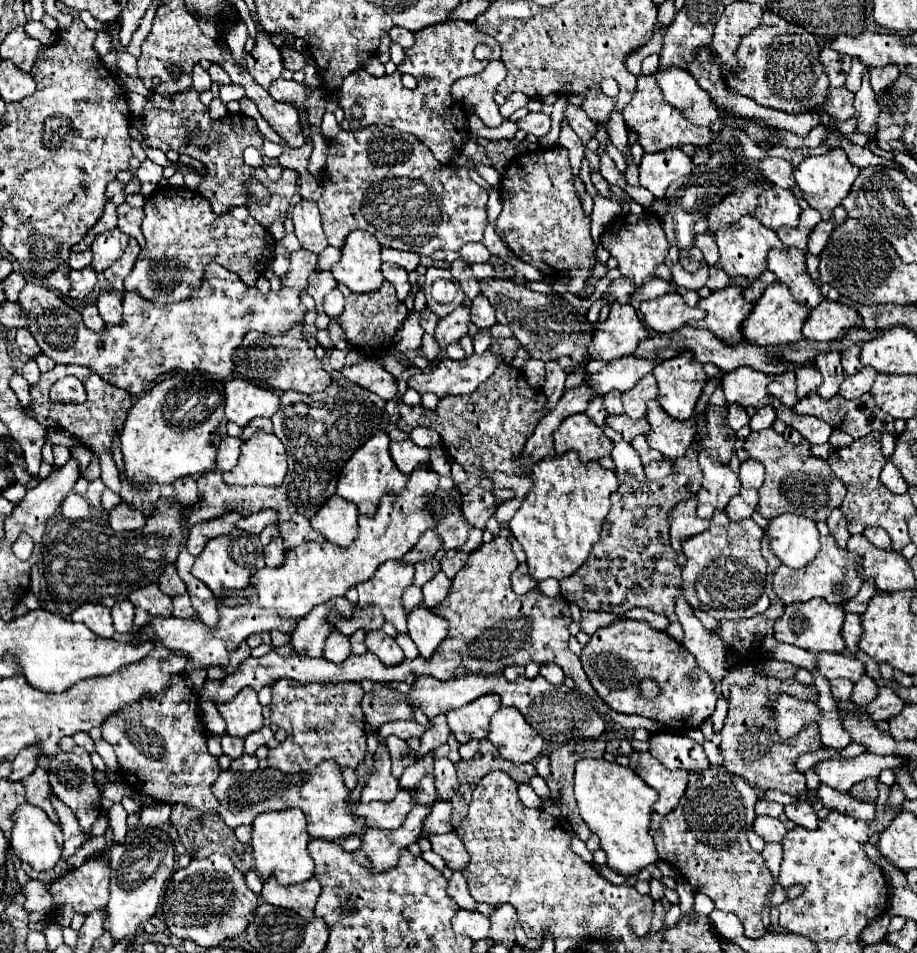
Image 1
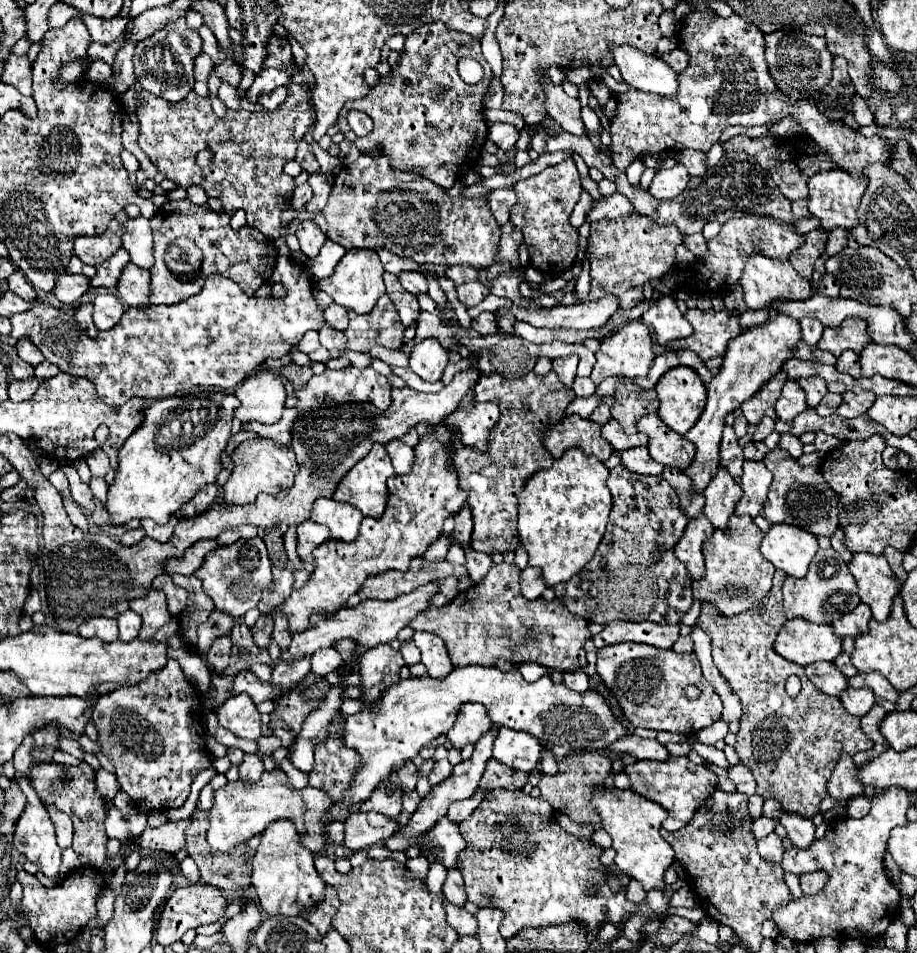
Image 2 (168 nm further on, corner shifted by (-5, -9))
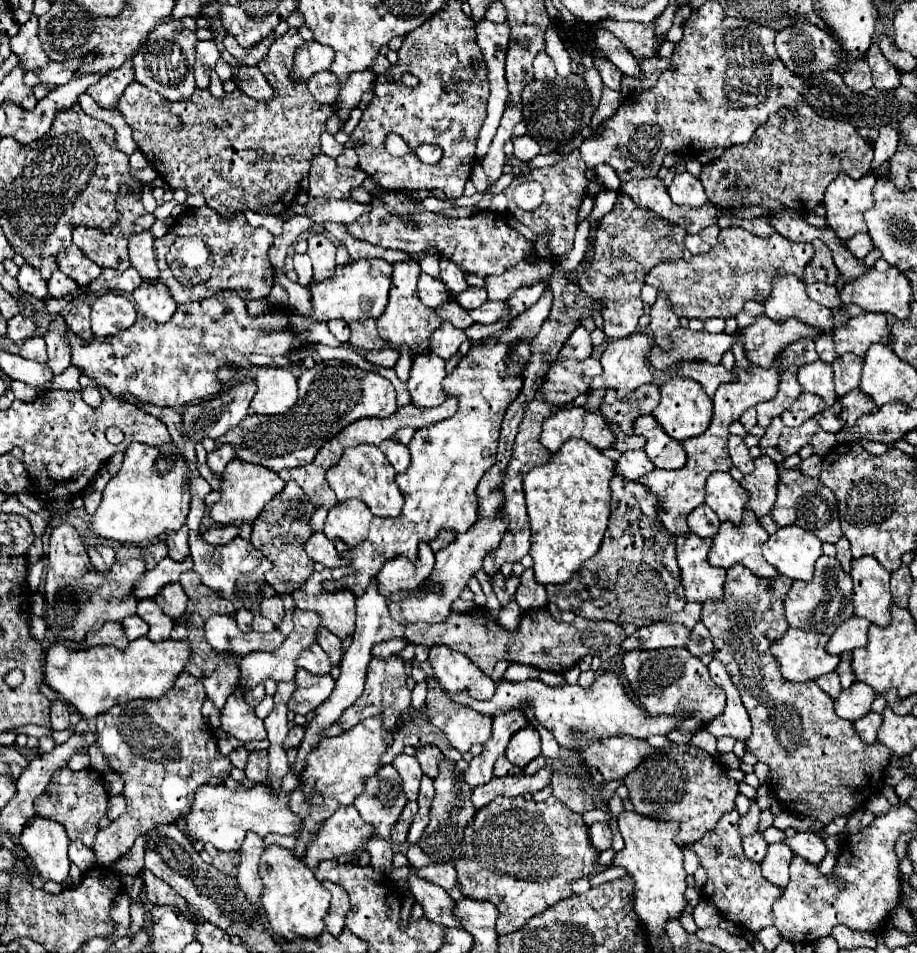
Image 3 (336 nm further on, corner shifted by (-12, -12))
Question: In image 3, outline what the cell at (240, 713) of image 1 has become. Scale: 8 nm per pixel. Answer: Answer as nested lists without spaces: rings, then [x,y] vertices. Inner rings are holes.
[[[232,692],[220,710],[220,722],[222,730],[240,742],[252,742],[252,740],[264,740],[266,728],[260,718],[256,718],[254,708],[246,704],[244,694]]]

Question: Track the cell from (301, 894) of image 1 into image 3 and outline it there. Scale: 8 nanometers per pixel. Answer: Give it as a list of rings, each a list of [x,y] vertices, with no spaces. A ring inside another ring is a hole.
[[[342,888],[340,892],[334,892],[334,898],[330,902],[330,910],[324,918],[326,922],[326,930],[332,934],[332,936],[340,936],[340,932],[344,930],[344,918],[346,918],[346,912],[350,908],[350,902],[348,902],[348,894],[346,890]]]

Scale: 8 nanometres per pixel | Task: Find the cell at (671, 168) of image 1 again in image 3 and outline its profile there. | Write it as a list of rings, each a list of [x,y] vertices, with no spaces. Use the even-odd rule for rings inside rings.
[[[682,172],[682,174],[674,176],[672,186],[668,188],[668,194],[670,194],[672,202],[676,202],[676,204],[704,206],[704,202],[708,202],[702,182],[696,176],[692,176],[690,172]]]

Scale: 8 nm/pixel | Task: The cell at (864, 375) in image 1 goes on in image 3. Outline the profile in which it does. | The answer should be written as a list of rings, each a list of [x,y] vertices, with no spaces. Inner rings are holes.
[[[852,390],[846,396],[842,396],[840,404],[842,404],[842,412],[840,412],[838,418],[844,426],[854,424],[860,416],[878,410],[876,404],[872,400],[868,400],[868,396],[864,396],[860,390]]]

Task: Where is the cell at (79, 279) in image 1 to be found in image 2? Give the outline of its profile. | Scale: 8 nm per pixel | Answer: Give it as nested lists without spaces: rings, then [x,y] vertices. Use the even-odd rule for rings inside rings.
[[[63,273],[57,277],[55,285],[55,297],[61,303],[75,303],[89,291],[89,279],[83,275],[73,275],[73,273]]]

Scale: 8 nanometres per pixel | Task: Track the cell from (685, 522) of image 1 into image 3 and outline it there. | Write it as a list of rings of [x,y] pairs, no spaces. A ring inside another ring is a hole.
[[[690,534],[688,538],[676,538],[676,560],[680,568],[682,586],[688,602],[706,602],[708,598],[720,598],[726,570],[716,570],[708,562],[710,538]]]

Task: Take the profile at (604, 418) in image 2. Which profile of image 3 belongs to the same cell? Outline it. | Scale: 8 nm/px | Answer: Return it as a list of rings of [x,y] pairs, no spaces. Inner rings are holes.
[[[597,389],[597,390],[588,390],[588,402],[586,402],[586,408],[590,410],[590,412],[596,412],[596,408],[600,406],[600,402],[602,402],[602,398],[604,398],[606,394],[605,389]]]

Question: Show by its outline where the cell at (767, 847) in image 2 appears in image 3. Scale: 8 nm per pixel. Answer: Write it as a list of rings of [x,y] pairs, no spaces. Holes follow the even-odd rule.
[[[776,842],[768,846],[768,854],[762,860],[762,876],[772,882],[778,888],[788,886],[788,866],[792,860],[794,852],[784,844],[784,842]]]

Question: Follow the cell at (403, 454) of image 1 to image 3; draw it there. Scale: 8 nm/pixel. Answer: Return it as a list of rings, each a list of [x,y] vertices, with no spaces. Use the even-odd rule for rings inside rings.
[[[384,440],[380,444],[380,450],[384,452],[384,456],[390,460],[390,464],[398,474],[402,474],[410,466],[410,452],[404,444],[398,444],[394,440]]]

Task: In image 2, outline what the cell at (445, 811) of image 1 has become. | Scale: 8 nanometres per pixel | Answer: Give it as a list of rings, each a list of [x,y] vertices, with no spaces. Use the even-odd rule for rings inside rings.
[[[479,793],[479,795],[473,795],[471,799],[463,799],[463,801],[453,803],[453,805],[449,807],[449,811],[447,811],[447,817],[453,819],[453,823],[459,825],[463,819],[467,819],[467,817],[477,809],[477,805],[481,803],[481,799],[483,799],[483,795]]]

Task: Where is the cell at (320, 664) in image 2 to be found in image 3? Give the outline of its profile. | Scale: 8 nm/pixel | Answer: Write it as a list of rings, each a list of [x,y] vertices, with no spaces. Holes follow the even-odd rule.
[[[312,644],[308,650],[300,652],[300,658],[296,658],[296,666],[304,668],[312,674],[328,674],[330,672],[328,654],[318,644]]]

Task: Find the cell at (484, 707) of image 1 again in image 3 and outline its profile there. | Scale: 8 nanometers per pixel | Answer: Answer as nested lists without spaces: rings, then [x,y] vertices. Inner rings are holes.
[[[428,678],[426,706],[430,724],[440,728],[456,750],[468,752],[472,744],[484,744],[488,740],[492,718],[470,706],[452,702],[450,694],[440,690],[432,678]]]

